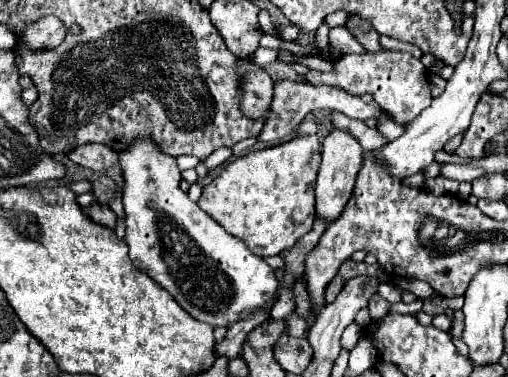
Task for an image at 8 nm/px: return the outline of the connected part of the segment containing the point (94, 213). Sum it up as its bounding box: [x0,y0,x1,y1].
[85,203,117,228]

